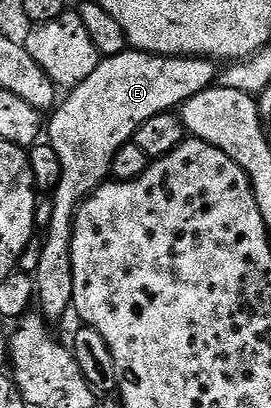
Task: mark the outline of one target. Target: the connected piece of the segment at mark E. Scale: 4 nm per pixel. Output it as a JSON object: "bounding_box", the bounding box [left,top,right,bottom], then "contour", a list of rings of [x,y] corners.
{"bounding_box":[35,48,219,320],"contour":[[[126,48],[119,56],[102,58],[101,62],[74,90],[68,91],[60,99],[59,105],[48,115],[47,138],[53,145],[53,154],[61,165],[61,175],[57,178],[57,187],[51,191],[55,209],[51,212],[51,224],[43,228],[45,239],[41,242],[41,251],[37,254],[37,274],[35,273],[35,302],[39,313],[46,320],[61,318],[73,308],[75,296],[75,272],[71,272],[71,236],[73,235],[73,218],[86,198],[98,190],[110,177],[109,169],[115,160],[115,152],[123,144],[133,141],[134,132],[151,116],[168,114],[184,106],[191,96],[209,89],[219,78],[219,66],[208,58],[172,58],[162,54],[148,54],[142,50]]]}

